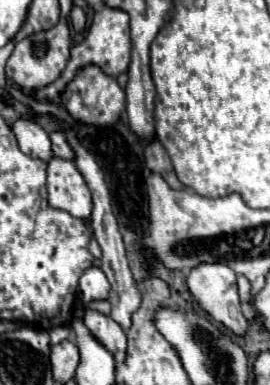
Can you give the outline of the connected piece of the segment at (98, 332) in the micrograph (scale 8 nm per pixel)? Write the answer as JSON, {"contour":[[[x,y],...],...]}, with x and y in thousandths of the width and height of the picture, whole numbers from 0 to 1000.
{"contour":[[[319,803],[311,839],[341,860],[341,870],[422,922],[430,943],[452,943],[467,927],[467,865],[415,834],[415,823],[378,818],[363,808]]]}

